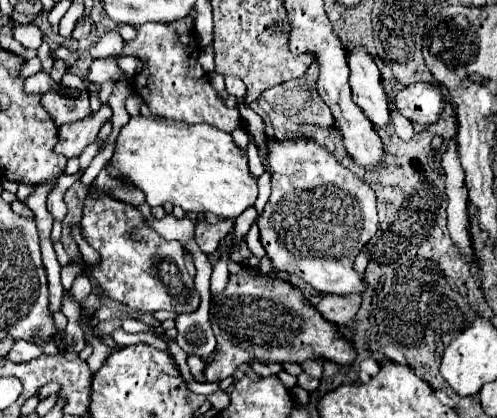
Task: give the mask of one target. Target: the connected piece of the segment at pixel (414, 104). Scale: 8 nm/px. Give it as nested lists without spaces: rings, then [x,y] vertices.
[[[415,82],[397,94],[395,108],[411,122],[429,126],[439,120],[445,108],[445,98],[437,86],[429,82]]]

